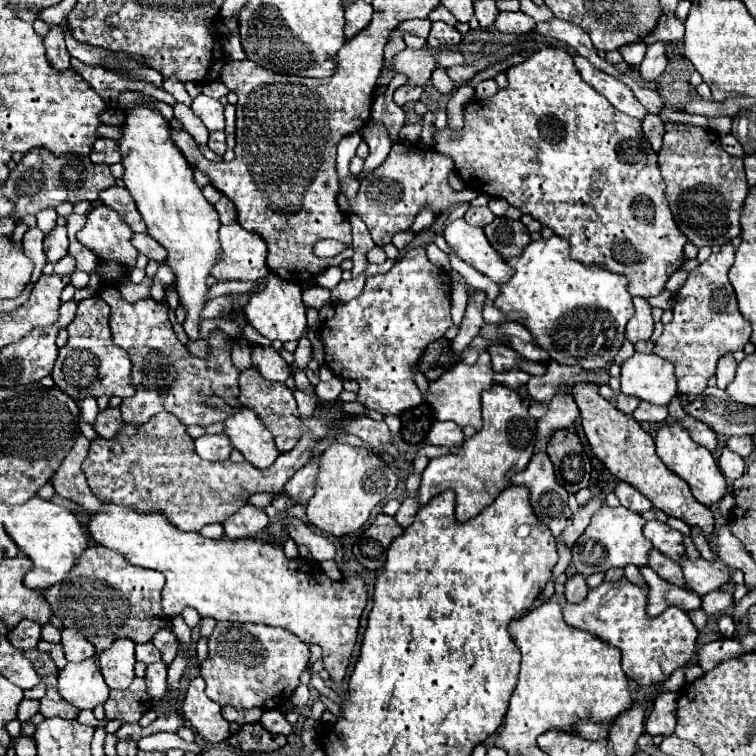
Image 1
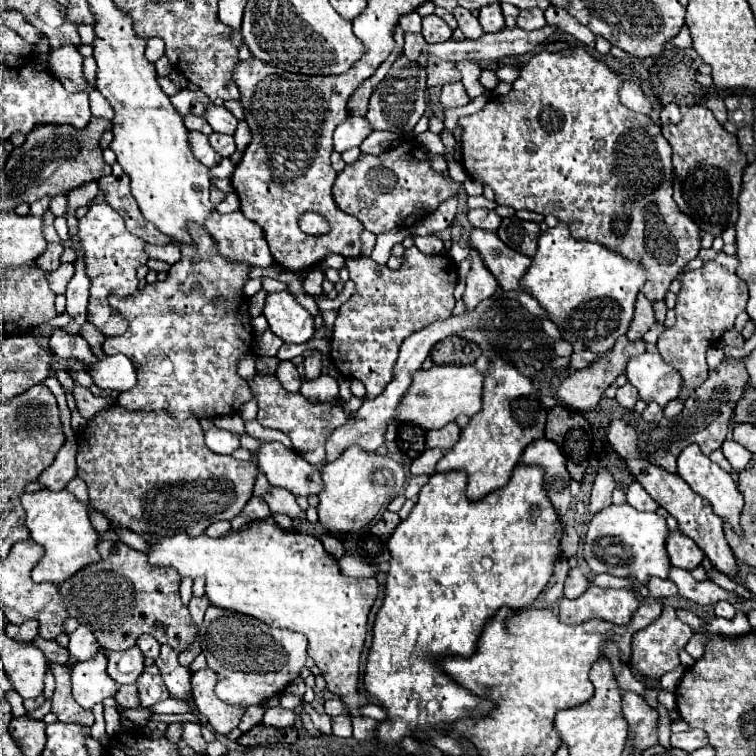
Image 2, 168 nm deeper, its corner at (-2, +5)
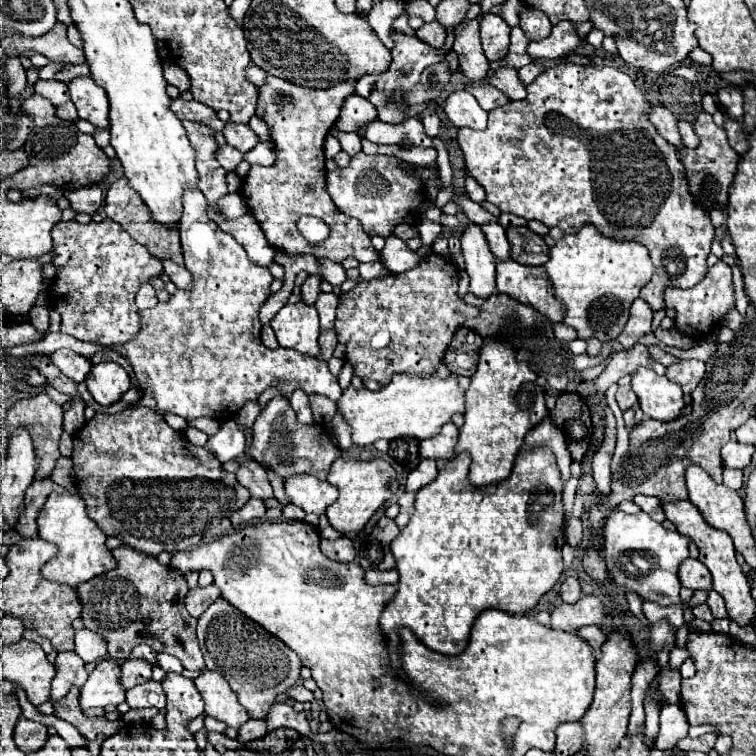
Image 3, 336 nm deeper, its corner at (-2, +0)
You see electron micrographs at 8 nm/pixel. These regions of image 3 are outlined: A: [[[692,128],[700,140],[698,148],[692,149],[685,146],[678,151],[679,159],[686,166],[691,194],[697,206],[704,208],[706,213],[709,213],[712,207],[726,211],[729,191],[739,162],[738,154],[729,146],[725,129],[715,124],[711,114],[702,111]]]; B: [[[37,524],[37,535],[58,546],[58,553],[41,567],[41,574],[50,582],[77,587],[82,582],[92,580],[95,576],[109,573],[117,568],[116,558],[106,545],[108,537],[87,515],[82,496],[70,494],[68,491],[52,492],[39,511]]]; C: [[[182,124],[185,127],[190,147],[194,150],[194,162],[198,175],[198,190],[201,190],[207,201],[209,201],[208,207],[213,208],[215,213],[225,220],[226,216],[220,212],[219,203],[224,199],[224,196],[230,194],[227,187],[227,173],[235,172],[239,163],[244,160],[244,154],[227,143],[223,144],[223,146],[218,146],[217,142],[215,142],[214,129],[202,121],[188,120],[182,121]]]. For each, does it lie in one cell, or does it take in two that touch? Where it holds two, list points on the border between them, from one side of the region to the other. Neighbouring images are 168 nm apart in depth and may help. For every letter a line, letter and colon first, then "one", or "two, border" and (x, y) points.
A: one
B: one
C: two, border (219, 146), (215, 154), (216, 159), (228, 172)

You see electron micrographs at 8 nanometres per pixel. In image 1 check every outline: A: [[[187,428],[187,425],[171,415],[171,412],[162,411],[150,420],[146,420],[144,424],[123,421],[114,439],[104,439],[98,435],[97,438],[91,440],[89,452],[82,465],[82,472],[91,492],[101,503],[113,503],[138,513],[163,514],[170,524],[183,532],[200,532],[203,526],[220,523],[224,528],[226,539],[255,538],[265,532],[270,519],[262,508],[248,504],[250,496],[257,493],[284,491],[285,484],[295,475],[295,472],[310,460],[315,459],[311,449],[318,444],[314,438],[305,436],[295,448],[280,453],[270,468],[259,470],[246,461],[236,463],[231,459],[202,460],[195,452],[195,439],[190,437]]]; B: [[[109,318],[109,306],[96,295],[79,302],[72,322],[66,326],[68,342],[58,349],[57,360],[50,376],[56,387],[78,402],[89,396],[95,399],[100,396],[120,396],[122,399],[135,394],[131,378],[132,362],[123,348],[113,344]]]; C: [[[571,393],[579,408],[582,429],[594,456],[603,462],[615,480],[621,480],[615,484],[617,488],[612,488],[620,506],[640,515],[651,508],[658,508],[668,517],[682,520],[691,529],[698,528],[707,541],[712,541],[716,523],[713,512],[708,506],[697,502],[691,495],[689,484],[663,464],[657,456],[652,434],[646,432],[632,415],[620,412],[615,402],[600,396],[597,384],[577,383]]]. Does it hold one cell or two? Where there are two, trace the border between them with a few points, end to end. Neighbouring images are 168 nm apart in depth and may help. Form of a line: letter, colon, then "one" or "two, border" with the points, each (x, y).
A: two, border (247, 504), (245, 503), (241, 506), (221, 524)
B: one
C: two, border (621, 481), (626, 481), (640, 491), (654, 506)

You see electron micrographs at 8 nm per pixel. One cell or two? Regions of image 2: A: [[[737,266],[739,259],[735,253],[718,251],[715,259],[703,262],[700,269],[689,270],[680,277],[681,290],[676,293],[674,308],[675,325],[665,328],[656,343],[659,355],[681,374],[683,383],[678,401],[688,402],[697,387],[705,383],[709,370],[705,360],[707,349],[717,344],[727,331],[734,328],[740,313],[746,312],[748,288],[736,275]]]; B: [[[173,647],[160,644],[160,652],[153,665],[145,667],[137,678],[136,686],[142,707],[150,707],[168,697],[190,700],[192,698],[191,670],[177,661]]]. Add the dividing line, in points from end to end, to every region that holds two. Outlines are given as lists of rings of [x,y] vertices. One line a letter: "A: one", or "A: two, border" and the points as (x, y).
A: one
B: two, border (154, 662), (161, 673), (161, 678), (170, 696)

